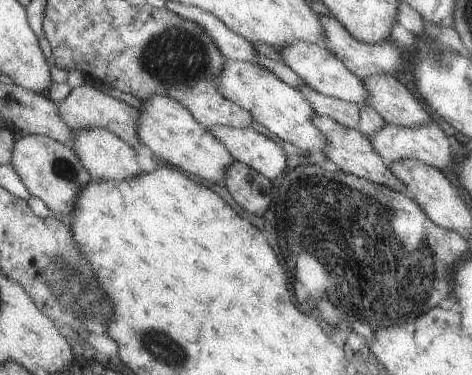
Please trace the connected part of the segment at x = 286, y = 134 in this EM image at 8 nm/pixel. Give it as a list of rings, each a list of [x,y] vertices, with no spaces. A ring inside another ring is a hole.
[[[226,59],[226,65],[219,71],[218,91],[232,103],[251,113],[251,119],[266,127],[272,135],[288,141],[304,151],[314,153],[327,146],[325,135],[311,122],[314,117],[312,106],[298,89],[285,84],[264,66],[254,62]]]

